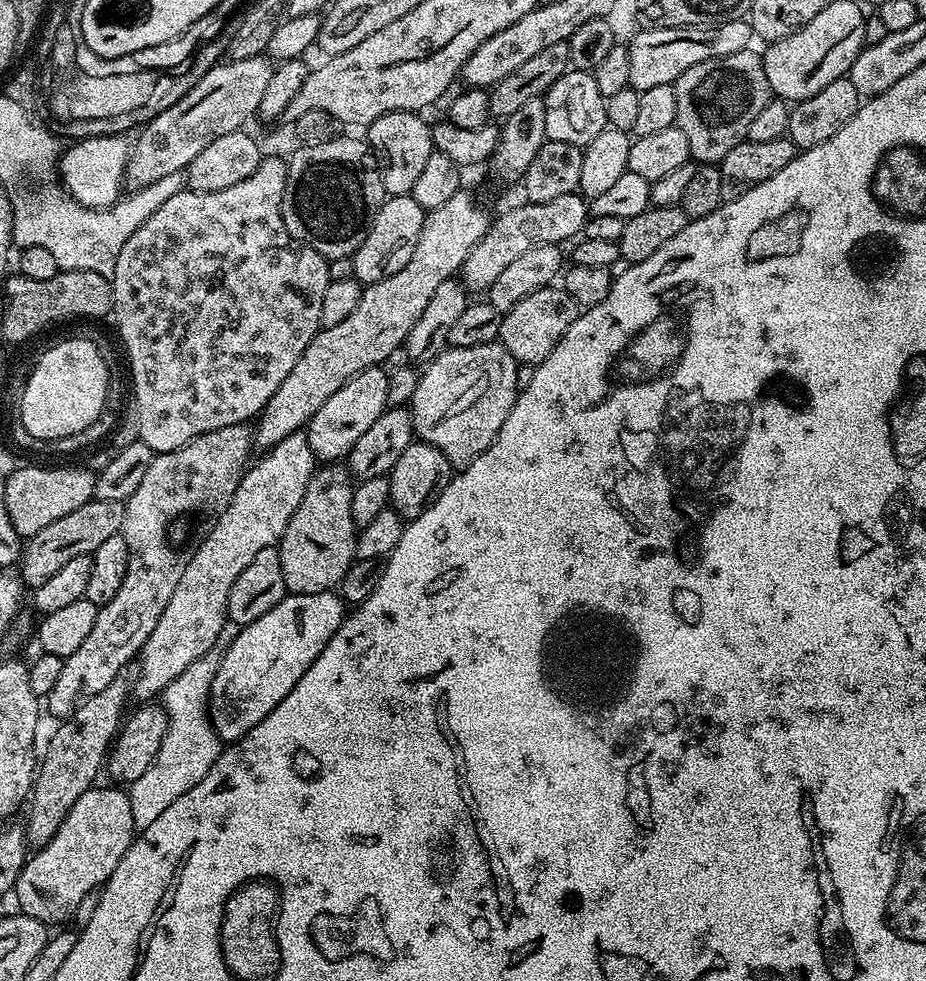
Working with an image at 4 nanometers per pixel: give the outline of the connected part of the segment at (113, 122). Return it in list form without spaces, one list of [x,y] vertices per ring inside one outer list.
[[[229,18],[224,21],[224,29],[220,31],[210,42],[206,42],[196,51],[196,55],[179,69],[175,74],[160,74],[156,77],[156,85],[154,86],[154,94],[150,94],[150,102],[146,102],[146,106],[142,106],[138,112],[130,114],[114,114],[114,118],[78,118],[77,120],[69,120],[63,125],[64,132],[69,136],[69,141],[89,140],[90,138],[102,138],[103,136],[124,136],[128,131],[139,129],[141,126],[150,123],[154,118],[158,118],[158,114],[162,114],[162,110],[170,110],[170,106],[174,106],[174,102],[178,102],[202,81],[206,74],[210,74],[210,70],[215,64],[221,63],[225,59],[228,51],[228,44],[234,38],[236,33],[237,21]]]

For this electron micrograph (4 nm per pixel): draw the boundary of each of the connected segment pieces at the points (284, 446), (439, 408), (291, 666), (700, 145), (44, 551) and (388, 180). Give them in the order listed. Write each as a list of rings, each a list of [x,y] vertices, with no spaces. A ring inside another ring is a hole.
[[[304,430],[282,438],[282,442],[267,449],[261,456],[264,457],[245,471],[238,490],[234,490],[234,498],[190,558],[190,566],[186,566],[178,586],[174,586],[174,594],[170,594],[170,602],[166,602],[166,610],[162,610],[158,626],[154,626],[150,638],[146,638],[140,647],[140,673],[134,676],[131,690],[137,701],[155,701],[164,688],[170,686],[182,670],[186,670],[186,666],[202,658],[202,654],[214,646],[228,619],[228,599],[234,578],[238,578],[238,574],[254,562],[254,554],[279,545],[318,467],[316,456],[310,450],[308,433]]]
[[[499,342],[465,348],[445,348],[425,367],[428,369],[419,373],[420,380],[410,403],[413,433],[423,443],[442,450],[453,469],[470,466],[470,462],[474,462],[474,458],[478,458],[478,454],[482,454],[494,442],[498,430],[502,430],[502,422],[506,422],[506,414],[510,414],[514,406],[518,395],[516,366],[516,359]]]
[[[335,591],[301,596],[288,594],[278,602],[278,606],[266,610],[262,618],[241,627],[238,638],[234,638],[234,642],[224,652],[208,695],[208,718],[221,741],[241,740],[247,732],[254,730],[254,726],[258,726],[258,722],[266,718],[266,714],[270,714],[270,710],[274,710],[274,706],[278,706],[278,702],[282,702],[282,698],[286,698],[286,694],[290,694],[290,690],[294,690],[294,686],[298,686],[298,678],[310,670],[314,658],[318,658],[326,642],[334,638],[345,615],[346,605]]]
[[[745,50],[698,62],[676,79],[678,114],[675,127],[686,134],[690,157],[701,165],[719,165],[721,160],[743,140],[748,139],[750,122],[773,99],[770,82],[766,82],[764,57],[759,51]]]
[[[93,498],[86,506],[78,506],[66,518],[58,518],[58,522],[50,522],[46,530],[38,530],[38,534],[27,537],[18,561],[18,575],[28,590],[34,590],[47,582],[61,566],[79,556],[91,556],[102,542],[121,535],[122,518],[124,517],[123,500],[98,500]]]
[[[384,112],[382,118],[378,118],[373,124],[367,125],[366,143],[372,150],[380,169],[380,177],[384,183],[384,190],[388,196],[406,196],[411,193],[414,182],[419,177],[422,169],[426,167],[426,161],[433,152],[432,129],[429,121],[423,120],[423,115],[415,112]]]

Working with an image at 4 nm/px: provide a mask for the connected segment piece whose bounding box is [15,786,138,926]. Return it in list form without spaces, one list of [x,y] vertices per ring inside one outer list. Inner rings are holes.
[[[120,786],[100,787],[88,788],[86,794],[82,794],[82,798],[74,802],[74,806],[70,806],[70,814],[66,814],[62,826],[58,826],[58,834],[54,834],[54,838],[50,838],[46,846],[35,849],[24,861],[24,868],[20,871],[15,887],[23,915],[40,920],[49,926],[60,924],[63,920],[71,921],[82,898],[86,898],[86,894],[97,891],[104,885],[110,874],[114,874],[118,862],[122,862],[126,850],[130,850],[138,830],[134,826],[134,813],[130,811],[128,793]]]

